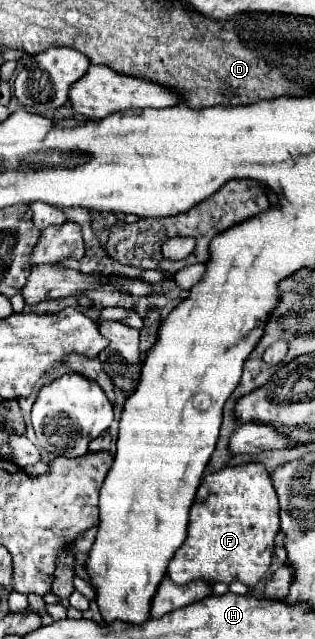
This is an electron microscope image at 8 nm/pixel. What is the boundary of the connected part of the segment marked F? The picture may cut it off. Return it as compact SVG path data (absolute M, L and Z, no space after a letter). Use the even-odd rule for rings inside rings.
M242 463L206 475L190 509L186 543L180 545L168 563L170 579L176 585L186 585L194 579L230 583L230 575L236 575L240 583L256 587L270 569L274 537L280 531L278 511L272 479L262 463Z

